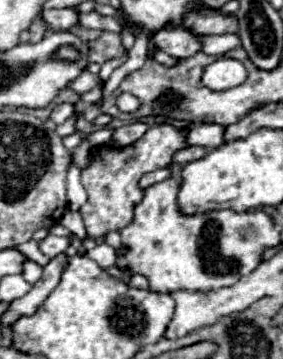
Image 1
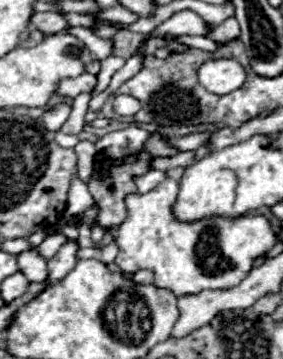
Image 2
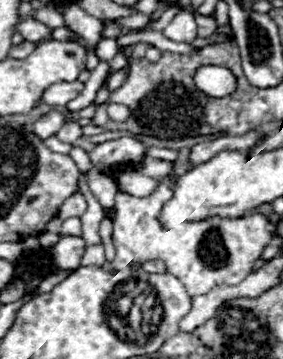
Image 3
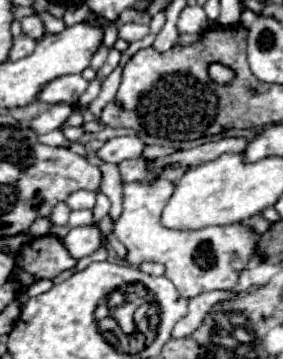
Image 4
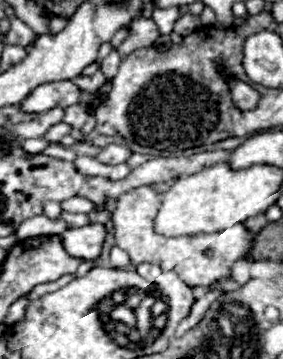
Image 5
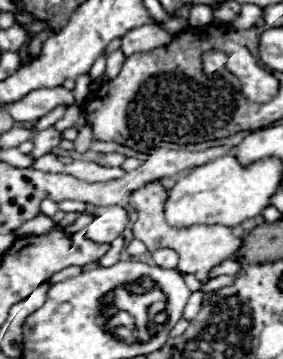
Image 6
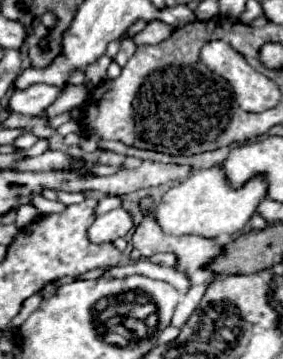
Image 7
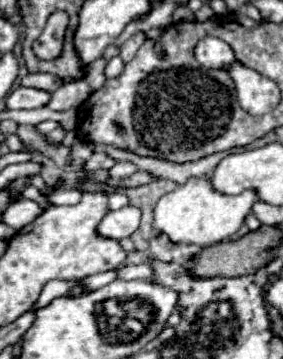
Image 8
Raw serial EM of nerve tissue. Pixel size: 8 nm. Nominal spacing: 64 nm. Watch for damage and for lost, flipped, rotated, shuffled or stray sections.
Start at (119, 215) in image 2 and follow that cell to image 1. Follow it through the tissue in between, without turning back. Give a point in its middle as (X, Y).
(112, 179)

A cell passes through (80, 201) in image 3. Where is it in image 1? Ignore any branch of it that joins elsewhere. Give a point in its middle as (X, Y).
(77, 195)

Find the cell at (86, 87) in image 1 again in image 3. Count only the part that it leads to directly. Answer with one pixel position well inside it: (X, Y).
(60, 94)

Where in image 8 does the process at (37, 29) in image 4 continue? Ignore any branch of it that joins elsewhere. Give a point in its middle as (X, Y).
(1, 34)

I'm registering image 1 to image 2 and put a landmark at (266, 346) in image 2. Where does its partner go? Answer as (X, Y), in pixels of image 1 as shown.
(266, 346)

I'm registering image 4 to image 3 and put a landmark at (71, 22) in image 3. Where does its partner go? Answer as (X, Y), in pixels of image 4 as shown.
(77, 16)

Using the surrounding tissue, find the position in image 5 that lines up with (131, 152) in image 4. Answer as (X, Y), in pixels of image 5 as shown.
(125, 157)

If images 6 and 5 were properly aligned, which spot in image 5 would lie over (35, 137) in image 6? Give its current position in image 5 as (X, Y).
(36, 135)

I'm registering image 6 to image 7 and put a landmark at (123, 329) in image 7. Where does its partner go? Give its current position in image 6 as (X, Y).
(130, 322)

